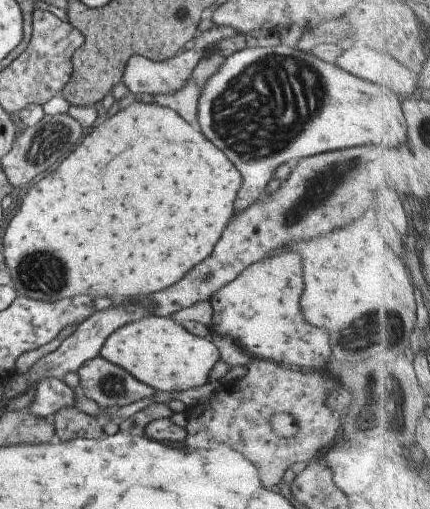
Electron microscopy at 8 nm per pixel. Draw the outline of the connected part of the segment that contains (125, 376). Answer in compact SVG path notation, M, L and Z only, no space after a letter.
M101 356L86 361L78 373L83 393L102 408L125 407L145 398L151 399L157 393L123 367Z

